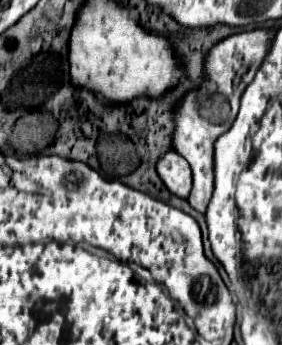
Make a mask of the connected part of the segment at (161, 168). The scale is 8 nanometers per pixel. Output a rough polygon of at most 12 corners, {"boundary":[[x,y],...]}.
{"boundary":[[172,149],[160,155],[156,171],[178,197],[192,187],[190,165]]}

